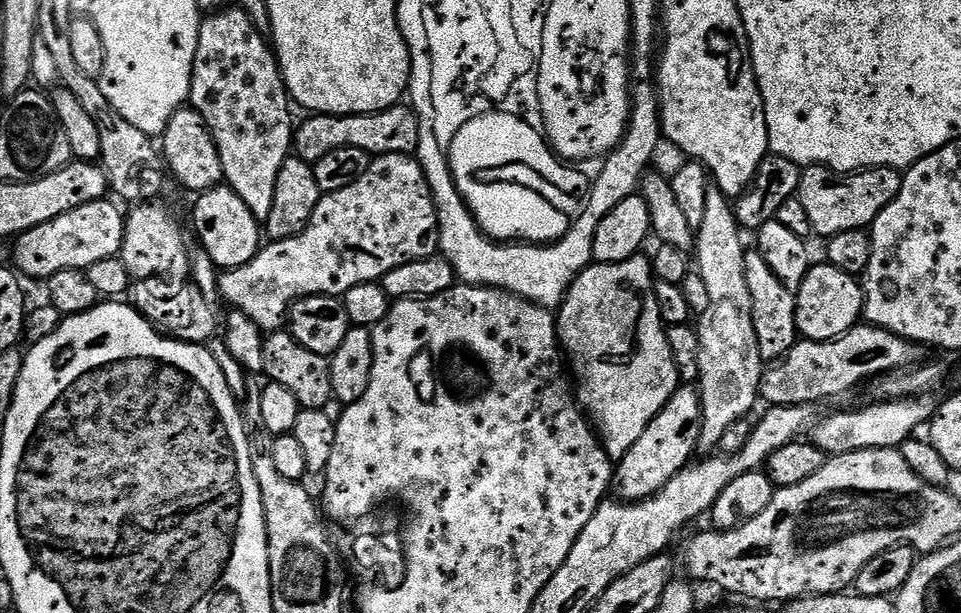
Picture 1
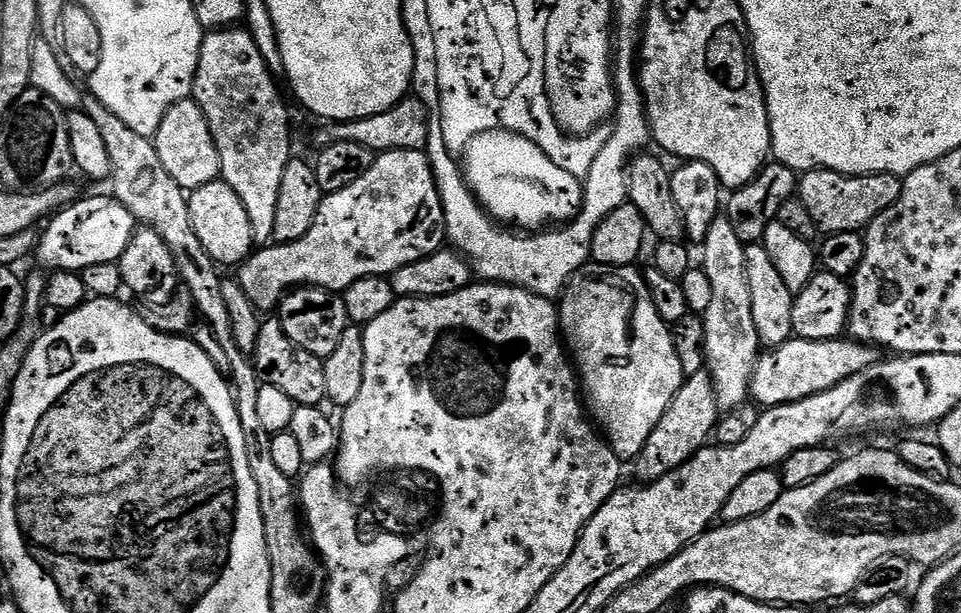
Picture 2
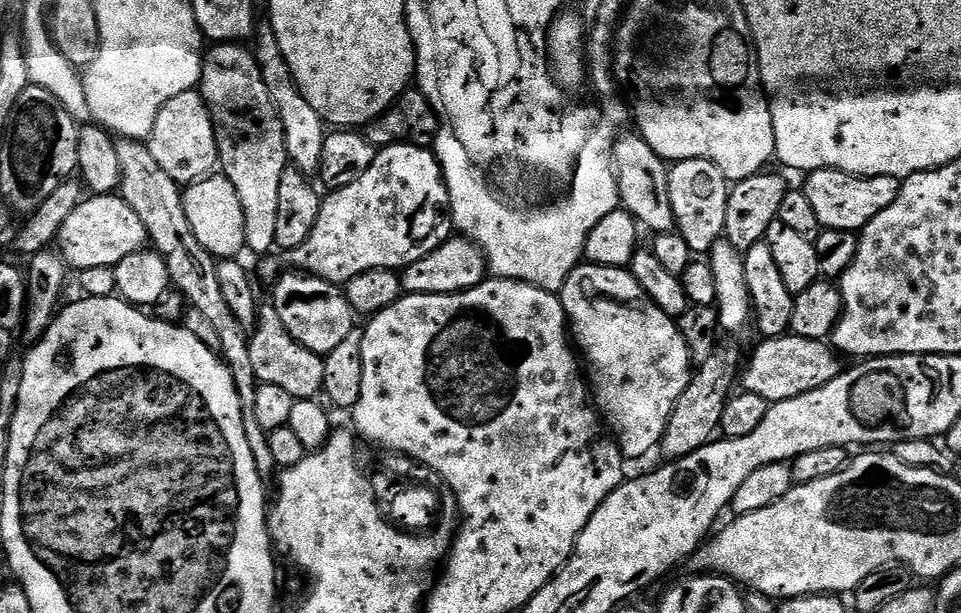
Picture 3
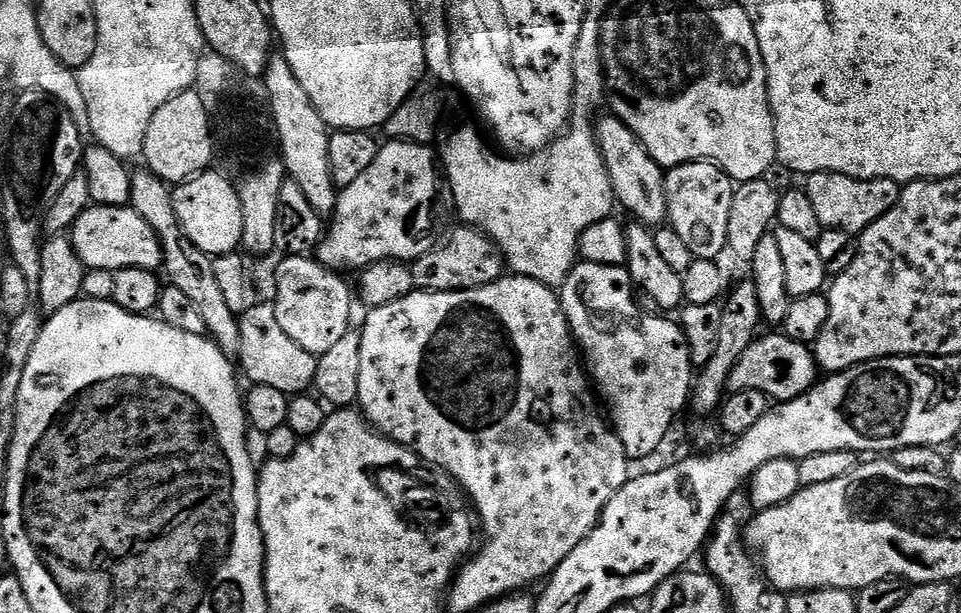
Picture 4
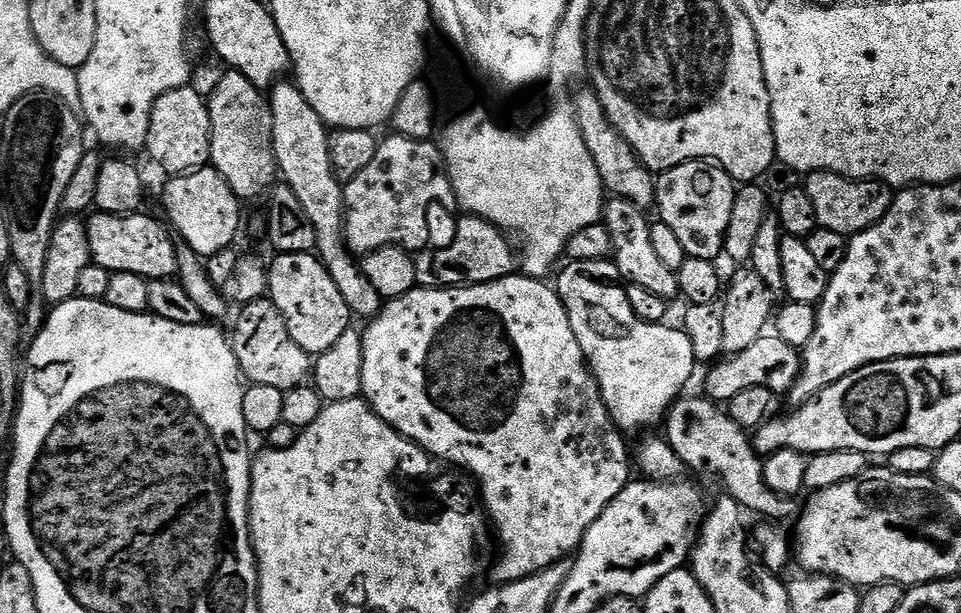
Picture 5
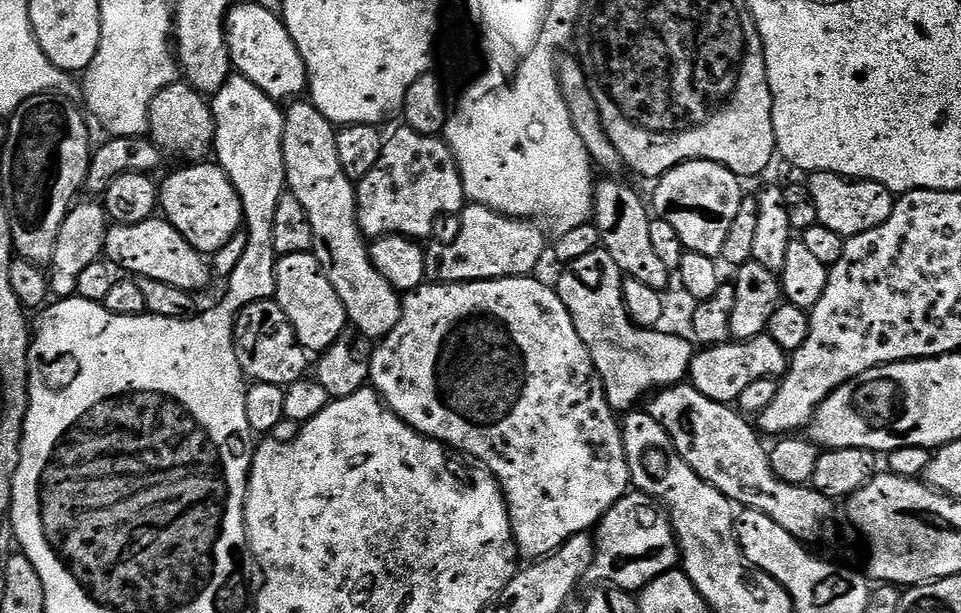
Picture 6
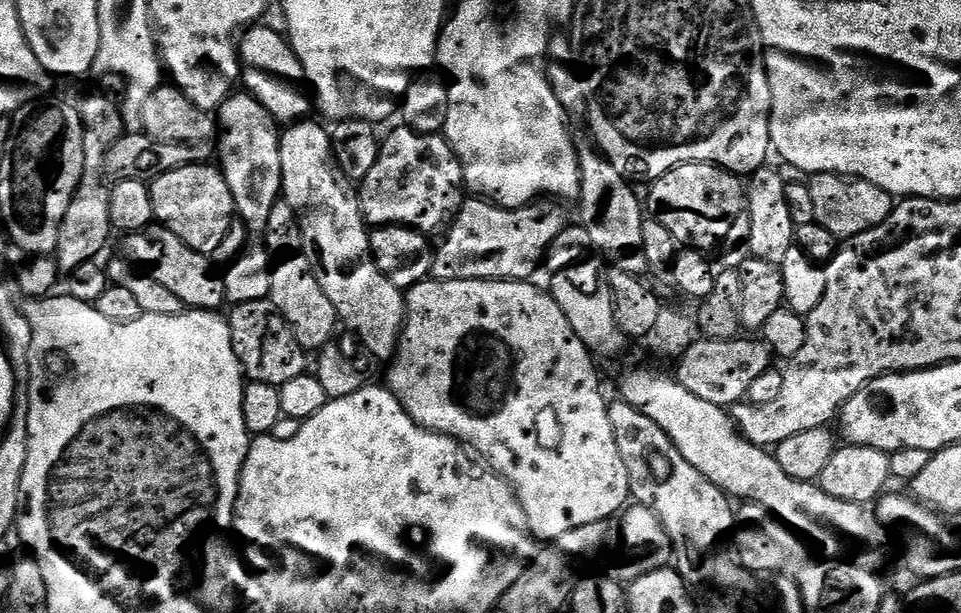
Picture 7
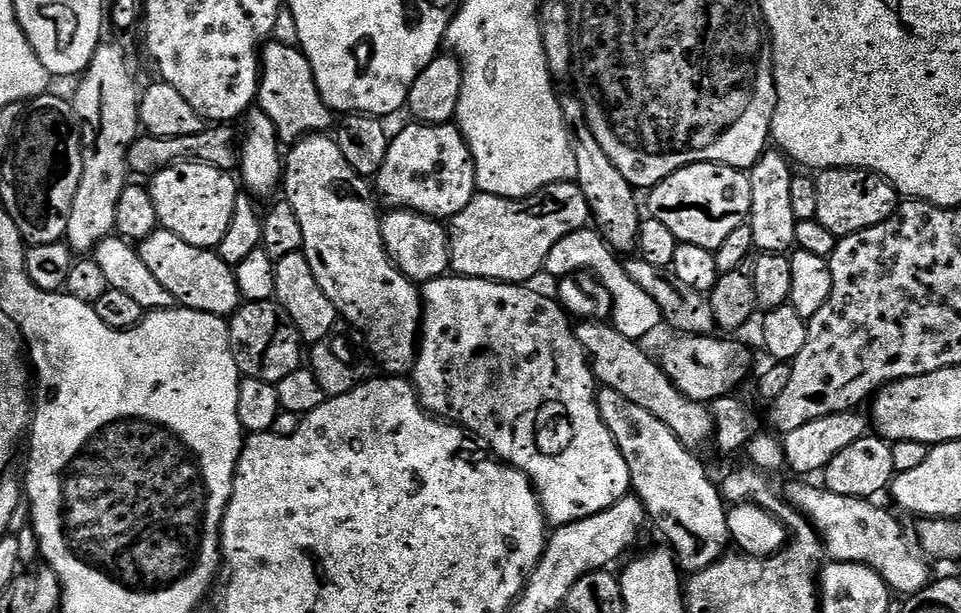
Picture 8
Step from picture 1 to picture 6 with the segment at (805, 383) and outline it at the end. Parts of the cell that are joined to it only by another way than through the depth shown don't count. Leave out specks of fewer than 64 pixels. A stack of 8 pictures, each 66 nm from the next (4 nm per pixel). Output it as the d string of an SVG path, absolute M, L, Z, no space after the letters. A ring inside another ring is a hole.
M765 334L749 340L732 340L726 344L716 344L712 348L701 347L692 357L687 379L692 387L706 394L706 398L714 398L714 402L735 405L746 386L758 382L758 378L783 377L789 363L789 353L784 352L782 346L774 342L774 338Z

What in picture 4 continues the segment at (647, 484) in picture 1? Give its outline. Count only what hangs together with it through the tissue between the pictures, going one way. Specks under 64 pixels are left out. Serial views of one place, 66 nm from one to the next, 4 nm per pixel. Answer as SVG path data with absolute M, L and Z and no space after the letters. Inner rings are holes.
M744 278L744 281L736 289L734 288L727 293L722 304L724 309L722 330L718 337L718 347L714 350L714 358L710 358L710 362L706 362L706 366L699 369L690 393L691 407L696 407L696 412L700 416L708 416L711 412L713 415L719 409L726 396L728 376L734 370L738 358L742 358L742 354L746 354L746 350L752 345L753 340L757 339L756 327L761 327L762 324L760 307L752 279Z

